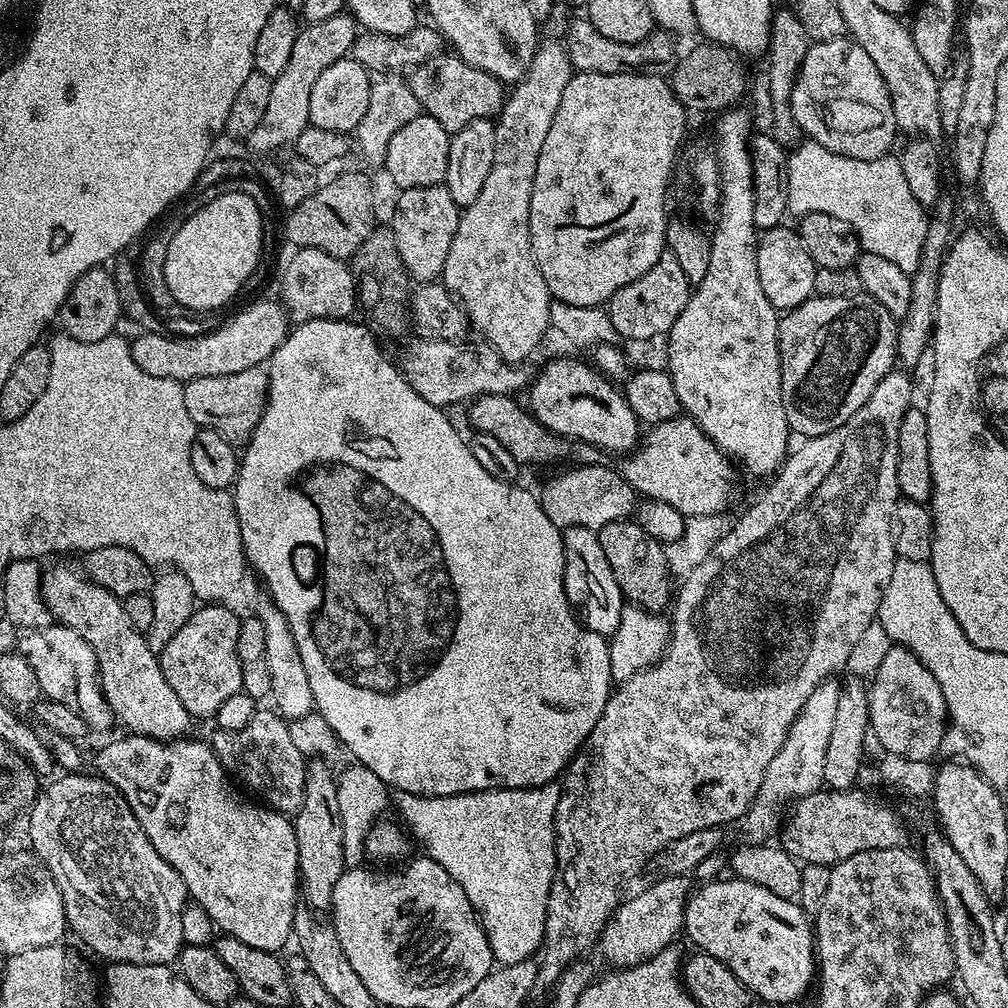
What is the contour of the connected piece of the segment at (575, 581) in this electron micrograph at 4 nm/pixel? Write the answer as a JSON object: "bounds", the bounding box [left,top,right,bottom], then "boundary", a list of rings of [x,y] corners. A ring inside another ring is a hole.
{"bounds":[563,526,626,638],"boundary":[[[586,526],[563,529],[564,589],[584,627],[610,638],[622,622],[626,601],[623,590],[618,586],[618,578],[614,578],[614,570],[610,570],[610,562],[602,550],[602,542],[598,542],[596,533],[597,529]]]}

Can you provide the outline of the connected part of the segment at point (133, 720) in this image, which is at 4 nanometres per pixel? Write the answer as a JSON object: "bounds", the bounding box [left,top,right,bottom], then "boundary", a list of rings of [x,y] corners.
{"bounds":[41,564,194,740],"boundary":[[[56,564],[43,573],[41,590],[46,606],[52,611],[52,619],[57,624],[64,624],[70,630],[78,630],[96,655],[100,671],[100,685],[104,691],[108,705],[117,721],[125,724],[127,731],[133,736],[145,736],[151,740],[179,740],[189,735],[188,727],[194,724],[194,718],[178,702],[178,694],[170,690],[170,682],[166,682],[166,674],[160,669],[160,658],[150,650],[145,633],[134,630],[129,616],[124,609],[124,601],[110,590],[98,586],[92,579],[84,575],[79,567],[72,564]]]}

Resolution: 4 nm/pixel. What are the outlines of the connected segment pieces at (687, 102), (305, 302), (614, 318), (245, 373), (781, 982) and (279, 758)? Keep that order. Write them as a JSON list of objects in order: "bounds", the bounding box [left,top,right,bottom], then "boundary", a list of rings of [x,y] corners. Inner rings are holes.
[{"bounds":[670,42,750,113],"boundary":[[[711,42],[697,43],[693,52],[687,53],[670,73],[670,83],[678,102],[689,113],[723,113],[731,109],[740,99],[745,99],[750,88],[748,72],[744,69],[745,61],[730,48]]]},{"bounds":[279,248,358,321],"boundary":[[[296,248],[280,276],[279,299],[293,321],[347,320],[358,308],[356,279],[345,261],[322,250]]]},{"bounds":[606,251,693,340],"boundary":[[[665,251],[658,262],[642,274],[642,278],[634,278],[634,282],[622,286],[618,294],[611,296],[606,311],[619,337],[625,336],[628,340],[652,340],[655,336],[664,338],[674,322],[678,322],[678,314],[682,314],[692,290],[693,285],[689,284],[676,255]]]},{"bounds":[184,367,268,446],"boundary":[[[259,367],[238,370],[238,374],[194,378],[184,384],[184,397],[186,398],[186,410],[190,410],[190,418],[196,424],[197,429],[212,428],[218,434],[222,434],[222,438],[226,438],[226,442],[230,442],[233,446],[244,446],[254,434],[264,413],[264,403],[268,400],[268,373],[263,367]]]},{"bounds":[683,878,818,1004],"boundary":[[[717,878],[701,883],[699,887],[693,891],[688,898],[688,904],[684,907],[684,927],[683,931],[697,945],[699,951],[705,952],[708,956],[718,958],[718,962],[722,962],[726,966],[730,966],[730,970],[734,970],[734,974],[738,974],[738,978],[744,985],[751,990],[753,997],[757,1001],[765,1000],[768,1004],[792,1004],[795,1000],[800,1000],[808,992],[808,987],[813,987],[814,981],[818,976],[818,961],[816,959],[816,937],[814,935],[814,924],[802,909],[796,905],[795,899],[787,900],[778,894],[774,894],[771,890],[766,890],[766,886],[758,886],[754,882],[746,882],[739,878],[731,878],[732,880],[724,880],[725,878]]]},{"bounds":[210,710,308,814],"boundary":[[[257,710],[250,718],[250,722],[242,726],[242,730],[216,728],[210,737],[210,743],[229,776],[239,781],[249,793],[257,792],[252,794],[277,812],[294,814],[306,798],[308,765],[302,750],[294,746],[294,738],[288,725],[289,721],[275,710],[269,712]]]}]

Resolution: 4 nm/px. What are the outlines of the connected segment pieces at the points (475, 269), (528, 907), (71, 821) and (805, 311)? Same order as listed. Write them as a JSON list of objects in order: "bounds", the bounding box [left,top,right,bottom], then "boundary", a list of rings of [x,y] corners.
[{"bounds":[442,39,574,365],"boundary":[[[559,39],[548,40],[545,44],[543,41],[537,47],[528,72],[512,90],[516,92],[507,93],[504,109],[496,124],[494,166],[490,166],[482,194],[478,194],[472,205],[461,211],[458,234],[454,234],[454,242],[450,242],[450,254],[446,254],[442,277],[444,287],[460,301],[468,316],[471,331],[477,332],[480,335],[477,337],[483,343],[489,344],[503,360],[511,364],[523,365],[528,362],[524,360],[531,358],[532,351],[543,342],[544,335],[550,332],[550,306],[554,301],[546,286],[546,278],[542,278],[542,270],[538,270],[538,262],[532,253],[528,229],[530,194],[534,190],[534,170],[538,170],[538,154],[542,154],[542,145],[546,142],[550,122],[554,122],[558,102],[562,102],[562,90],[566,90],[566,82],[570,82],[573,75],[574,69],[568,51]]]},{"bounds":[394,783,557,965],"boundary":[[[555,783],[544,784],[540,788],[487,788],[484,792],[463,792],[457,796],[395,793],[394,808],[396,804],[397,810],[404,815],[407,831],[424,843],[427,859],[438,862],[438,866],[442,866],[442,870],[449,872],[454,882],[466,890],[466,898],[470,898],[470,906],[476,908],[497,965],[529,959],[543,937],[546,902],[556,876],[557,795]]]},{"bounds":[28,774,190,965],"boundary":[[[64,774],[61,780],[53,779],[52,785],[45,787],[36,797],[36,803],[32,805],[28,816],[28,840],[30,848],[36,853],[36,856],[43,860],[50,874],[53,875],[54,882],[57,883],[58,890],[61,891],[62,902],[65,906],[65,918],[67,927],[89,948],[92,952],[97,952],[100,956],[105,956],[108,962],[119,962],[122,964],[166,964],[175,965],[180,959],[180,950],[184,947],[184,938],[182,932],[182,914],[190,903],[188,888],[182,882],[178,870],[154,850],[150,838],[142,830],[138,818],[134,816],[134,810],[126,802],[126,798],[118,791],[109,780],[101,778],[99,775],[80,776],[81,774]]]},{"bounds":[778,294,898,438],"boundary":[[[861,294],[859,296],[847,296],[846,298],[826,298],[825,296],[813,295],[812,299],[802,302],[797,308],[785,311],[780,316],[780,329],[778,330],[778,342],[780,343],[780,373],[782,374],[782,402],[786,410],[788,427],[793,433],[801,432],[801,437],[811,438],[821,436],[846,422],[856,413],[865,402],[874,394],[878,382],[886,378],[886,374],[893,371],[896,359],[896,329],[898,327],[897,317],[882,306],[873,296]]]}]

